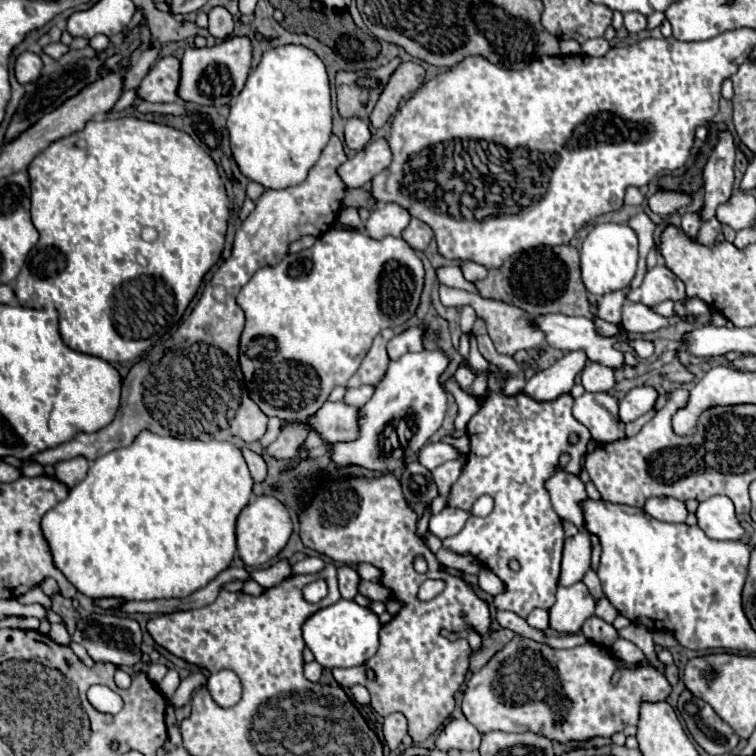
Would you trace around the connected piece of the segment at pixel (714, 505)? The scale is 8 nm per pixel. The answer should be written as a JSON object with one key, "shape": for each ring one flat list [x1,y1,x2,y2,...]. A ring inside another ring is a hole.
{"shape":[[712,496,700,502,696,518,698,526,712,540,740,540,744,536,744,530,736,520,736,512,728,496]]}

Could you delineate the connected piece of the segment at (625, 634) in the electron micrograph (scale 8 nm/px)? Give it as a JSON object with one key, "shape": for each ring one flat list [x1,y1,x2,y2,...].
{"shape":[[630,624,628,628,622,628,622,630,618,630,618,634,622,636,622,638,626,638,626,640,630,640,630,642,634,642,644,654,646,654,646,658,652,662,652,664,656,664,658,668,664,668,660,662,658,662,658,658,656,658,656,652,654,652,654,642,652,642,652,632,646,628,646,626,640,626,640,624]]}

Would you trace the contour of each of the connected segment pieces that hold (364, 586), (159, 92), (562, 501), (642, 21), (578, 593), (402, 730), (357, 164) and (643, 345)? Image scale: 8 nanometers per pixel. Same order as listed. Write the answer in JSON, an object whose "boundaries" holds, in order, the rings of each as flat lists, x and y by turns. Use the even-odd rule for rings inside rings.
{"boundaries":[[[360,580,358,584,358,592,370,600,380,600,380,602,388,602,390,600,390,590,384,588,382,584,376,582,368,582,368,580]],[[174,56,160,58,144,76,138,94,148,102,176,102,180,86,180,60]],[[560,464,554,474,546,480,546,490,552,498,552,506,556,510,556,514,564,520,574,522,578,528,584,526,584,518,582,518,582,510,580,510,580,502,586,496,584,484,578,476,570,474,564,470,564,464]],[[628,12,624,14,624,26,628,32,640,32,646,28,646,16,640,12]],[[578,582,568,588,558,588,556,602,550,608,550,630,558,634,580,632,586,618,594,614,596,600,588,592,586,584]],[[390,714,384,720,382,732,384,732,384,742,390,750,396,750,402,742,402,738,406,736,406,718,402,714]],[[374,140,366,148,362,148,356,158,346,160,338,168,338,176,346,184,346,188,362,188,368,180,372,180,380,170,384,170,392,160,392,154,388,150,388,142]],[[628,340,628,344,640,358,650,358,650,354,654,354,654,342,650,340]]]}

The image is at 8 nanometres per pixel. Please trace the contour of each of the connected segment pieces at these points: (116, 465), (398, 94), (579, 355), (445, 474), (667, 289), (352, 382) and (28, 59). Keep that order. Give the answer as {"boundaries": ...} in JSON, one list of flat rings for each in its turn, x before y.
{"boundaries":[[[148,430,140,432,138,438,126,446,108,452,106,456,94,460,90,464,88,476,76,484,68,498,56,504,44,518,42,518,42,536,48,542,54,566,66,576,66,580,84,596,88,598,122,598,122,600,158,600,158,598,186,598,198,588,204,588,212,578,216,578,224,568,230,566,236,552,236,536,234,524,240,510,248,504,253,493,253,479,250,470,240,454,240,450,232,442,192,442,180,440,170,436,156,436]],[[402,62,390,76,386,88,382,90,376,108,370,114,374,128,382,128,388,118,398,110,398,104,404,96,416,92,426,78,426,70,418,62]],[[582,350,568,352,550,368,536,372,532,380,528,380,524,394,538,400,538,402,552,402,562,394,568,394,574,386,576,374,586,366,588,358]],[[458,456,456,460,444,462,442,466,438,466,438,468,432,470,436,486,438,486,438,496,432,501,433,514,438,514,440,510,444,510,448,506,448,502,450,502,450,490,456,484,456,480,460,478,464,466,466,466,466,456]],[[656,266,644,276,642,286,628,294,628,300,642,302,646,306,656,306,664,300,678,302,686,300,686,288,684,282,674,276,666,266]],[[386,328,374,338,372,348,368,350,368,354,362,360,356,374,348,380,346,388,358,388,358,386,364,386,364,384,376,384,384,376,384,370,386,370,386,366,390,362,388,354,386,354,386,344,388,344,388,340,392,336,394,336,394,332,390,328]],[[22,52,16,58,14,74,16,74,16,80,20,84,36,80,40,76,40,70,42,70,42,58,38,54,34,54,34,52]]]}

